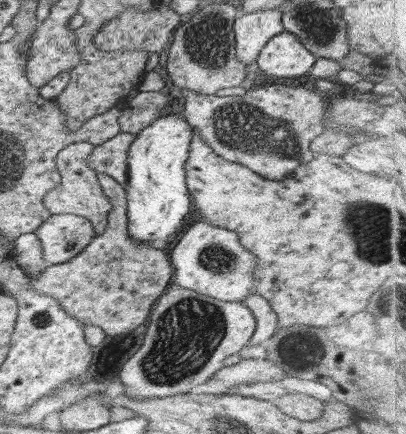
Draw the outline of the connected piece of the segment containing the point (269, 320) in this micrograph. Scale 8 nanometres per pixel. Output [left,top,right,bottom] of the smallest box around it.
[242,292,278,346]

